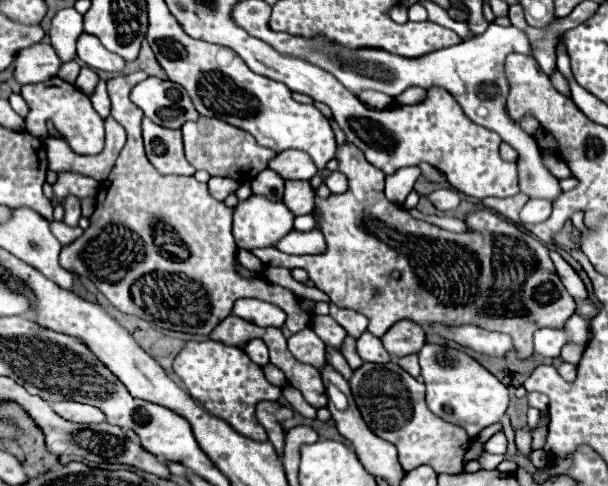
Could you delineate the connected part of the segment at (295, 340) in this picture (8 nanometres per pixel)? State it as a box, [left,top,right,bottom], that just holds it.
[287,328,327,370]

